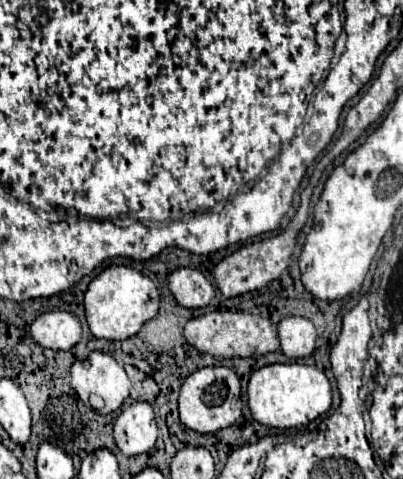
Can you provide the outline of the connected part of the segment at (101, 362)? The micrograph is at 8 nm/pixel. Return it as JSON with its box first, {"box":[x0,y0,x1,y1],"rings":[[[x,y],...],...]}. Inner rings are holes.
{"box":[70,351,130,413],"rings":[[[94,351],[86,363],[76,361],[70,369],[70,385],[78,397],[88,405],[88,395],[96,393],[104,399],[100,413],[114,413],[120,409],[130,393],[130,381],[124,367],[108,353]]]}

